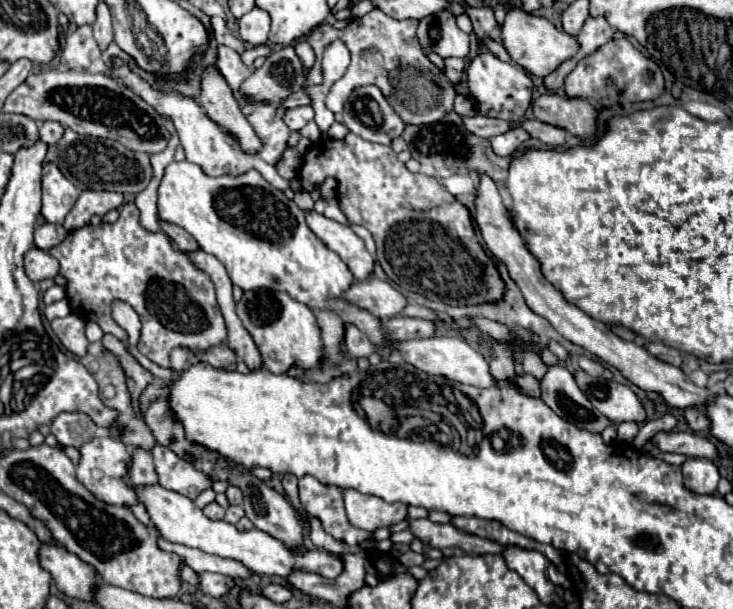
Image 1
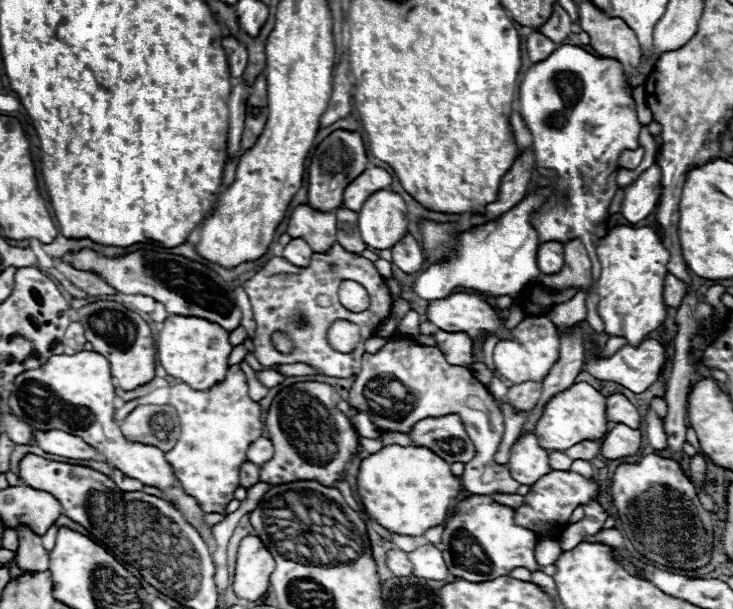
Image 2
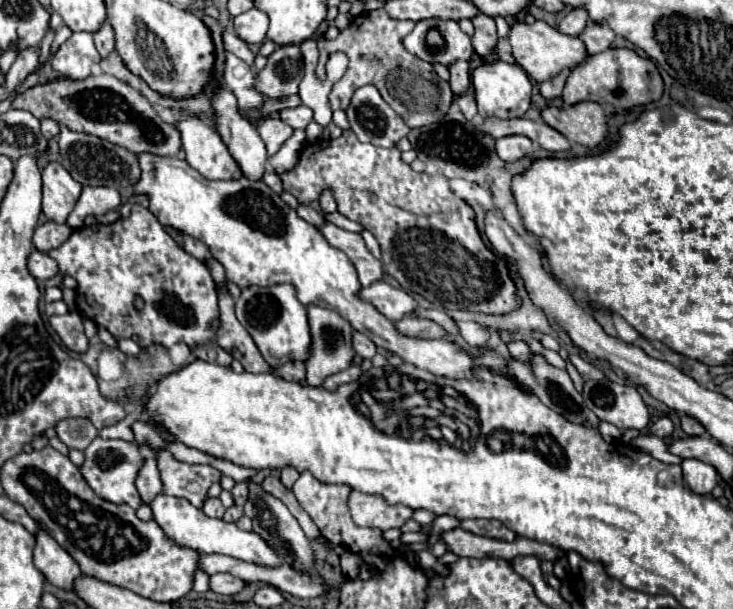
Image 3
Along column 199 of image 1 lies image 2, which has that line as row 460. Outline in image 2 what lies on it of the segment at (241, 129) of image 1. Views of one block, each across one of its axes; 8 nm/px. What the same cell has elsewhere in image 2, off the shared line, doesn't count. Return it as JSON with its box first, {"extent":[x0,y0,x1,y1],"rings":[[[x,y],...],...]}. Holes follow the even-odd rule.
{"extent":[34,430,104,462],"rings":[[[34,430],[34,444],[40,446],[44,452],[64,456],[64,458],[86,458],[86,460],[98,460],[104,462],[102,454],[88,446],[78,436],[72,436],[62,430]]]}

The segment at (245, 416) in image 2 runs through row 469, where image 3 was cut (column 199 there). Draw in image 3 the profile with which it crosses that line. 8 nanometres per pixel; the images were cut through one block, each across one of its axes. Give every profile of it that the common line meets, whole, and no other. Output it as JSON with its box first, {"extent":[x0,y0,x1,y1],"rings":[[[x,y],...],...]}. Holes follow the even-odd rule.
{"extent":[134,152,480,380],"rings":[[[146,152],[138,154],[138,160],[142,178],[134,186],[136,194],[146,194],[148,190],[150,212],[158,222],[202,240],[210,248],[210,254],[226,268],[228,280],[236,286],[292,284],[304,306],[318,304],[320,308],[338,312],[354,330],[366,334],[376,346],[386,348],[404,362],[436,376],[470,380],[480,368],[478,358],[454,340],[420,340],[398,334],[388,318],[356,296],[360,282],[352,262],[340,250],[332,248],[312,224],[302,220],[296,210],[262,180],[246,180],[246,176],[238,180],[206,180],[186,160]]]}

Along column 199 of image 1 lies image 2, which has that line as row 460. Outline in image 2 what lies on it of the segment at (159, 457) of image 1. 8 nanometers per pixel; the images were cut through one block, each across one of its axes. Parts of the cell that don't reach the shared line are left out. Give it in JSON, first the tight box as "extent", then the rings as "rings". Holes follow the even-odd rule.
{"extent":[348,336,518,496],"rings":[[[394,336],[376,354],[362,354],[362,370],[356,374],[348,404],[356,412],[364,412],[382,432],[408,432],[418,420],[438,418],[444,414],[458,414],[472,444],[476,444],[476,456],[464,464],[462,484],[470,494],[490,496],[492,492],[516,494],[518,482],[512,480],[504,464],[494,462],[494,454],[504,436],[504,418],[496,402],[480,380],[468,368],[452,366],[446,362],[438,348],[418,346],[412,338]]]}

